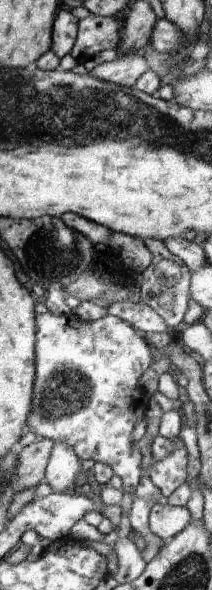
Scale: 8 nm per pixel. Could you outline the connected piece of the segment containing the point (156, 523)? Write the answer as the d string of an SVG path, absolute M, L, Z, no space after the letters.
M155 503L149 515L149 528L161 540L171 540L191 523L190 509Z

